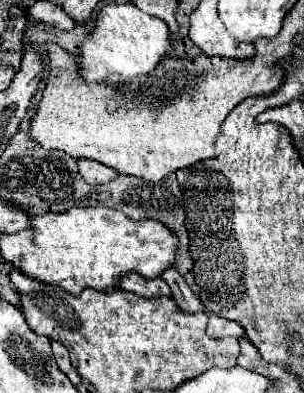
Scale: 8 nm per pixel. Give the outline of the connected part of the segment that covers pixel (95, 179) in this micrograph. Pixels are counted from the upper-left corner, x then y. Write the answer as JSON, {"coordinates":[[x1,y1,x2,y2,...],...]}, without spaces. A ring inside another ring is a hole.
{"coordinates":[[79,160,79,172,93,186,107,184,119,176,119,172,113,172,113,168,95,160]]}

